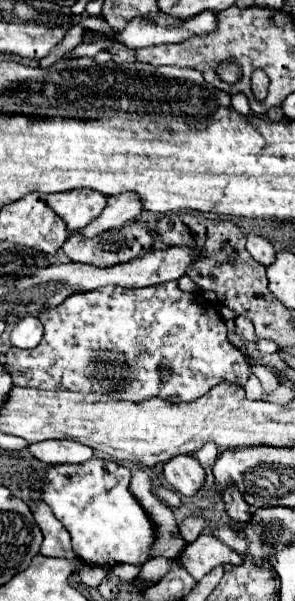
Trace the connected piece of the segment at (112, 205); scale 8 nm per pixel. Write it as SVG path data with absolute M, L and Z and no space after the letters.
M133 192L107 196L107 206L103 208L103 212L89 226L85 226L81 230L81 236L93 238L93 236L97 236L105 230L119 228L119 226L135 220L141 212L143 212L141 202L139 202L137 194L133 194Z

